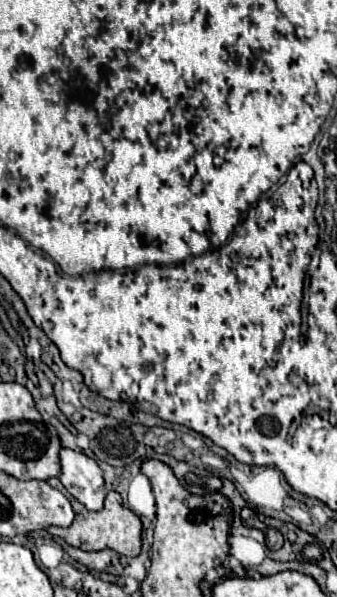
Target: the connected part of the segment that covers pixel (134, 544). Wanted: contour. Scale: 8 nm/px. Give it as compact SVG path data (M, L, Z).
M109 492L105 500L105 508L101 512L89 512L85 506L81 506L73 496L69 496L69 502L75 510L75 520L69 528L57 528L51 526L47 528L53 536L63 538L67 544L87 550L87 552L97 552L97 550L115 550L123 556L137 556L141 552L141 532L143 524L137 514L133 514L125 504L123 498L117 492Z

